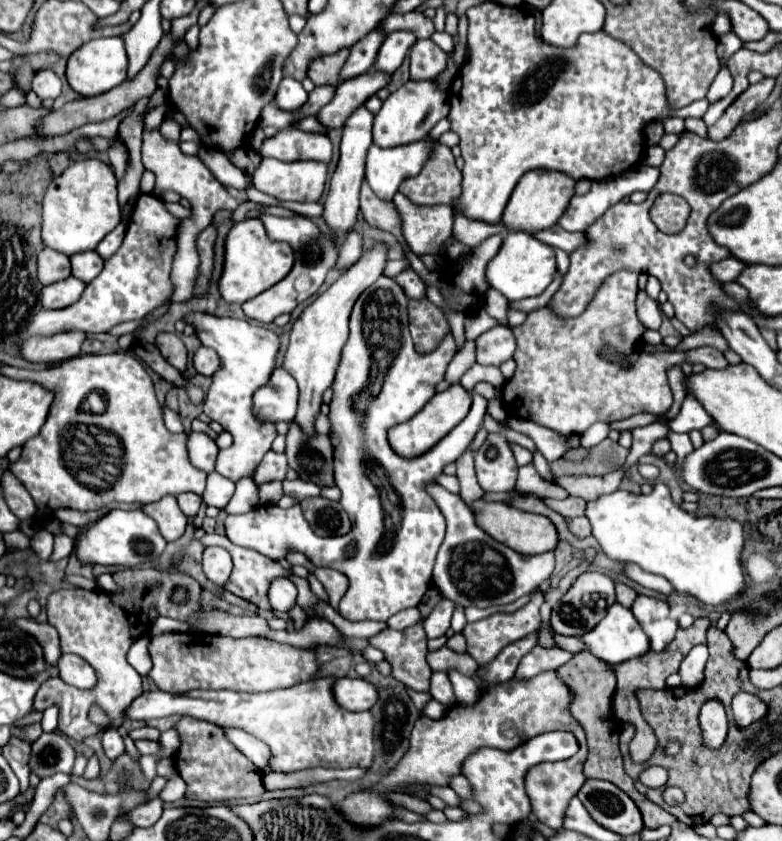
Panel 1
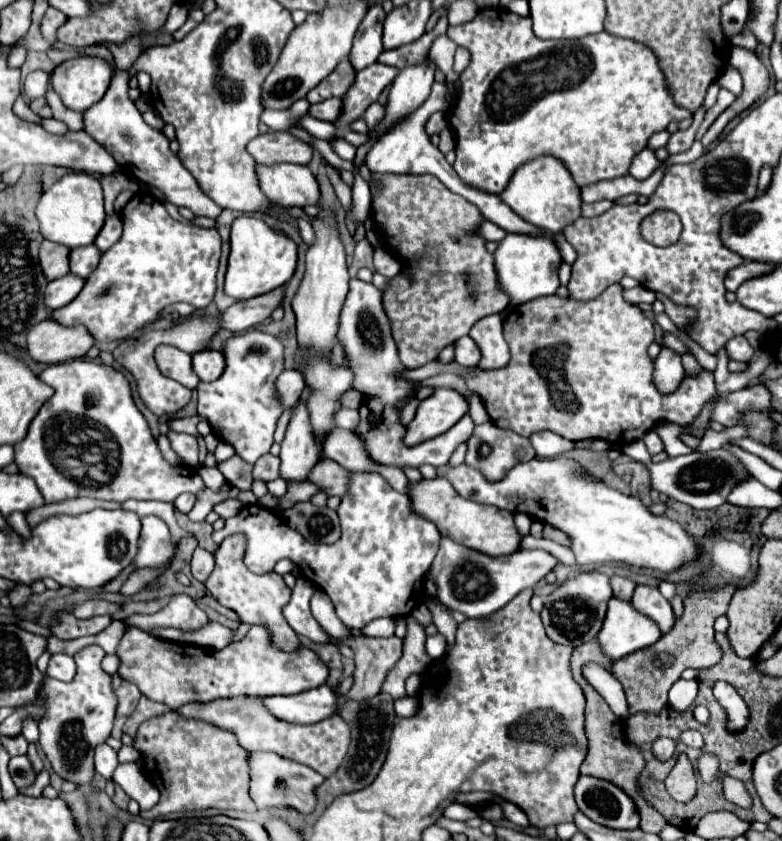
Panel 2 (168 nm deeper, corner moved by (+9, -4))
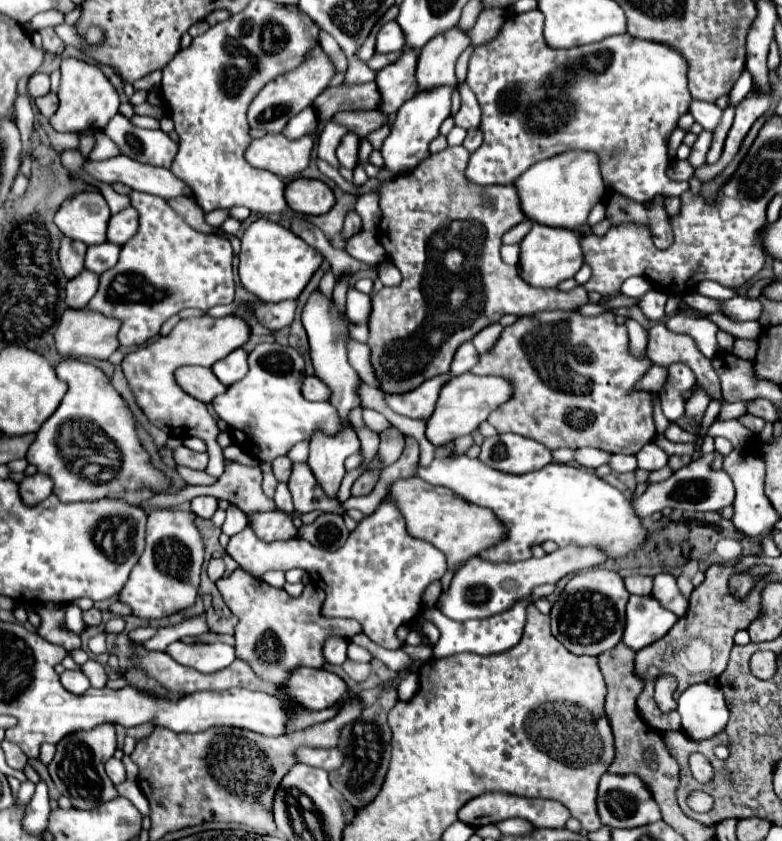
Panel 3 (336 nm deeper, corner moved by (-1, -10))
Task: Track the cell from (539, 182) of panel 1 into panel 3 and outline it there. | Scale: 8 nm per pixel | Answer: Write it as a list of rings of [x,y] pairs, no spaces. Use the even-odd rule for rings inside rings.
[[[581,151],[561,153],[557,157],[531,165],[515,181],[515,187],[521,201],[521,211],[527,219],[569,231],[585,227],[593,205],[605,195],[605,187],[601,185],[601,173],[597,169],[597,157],[593,157],[593,153]]]

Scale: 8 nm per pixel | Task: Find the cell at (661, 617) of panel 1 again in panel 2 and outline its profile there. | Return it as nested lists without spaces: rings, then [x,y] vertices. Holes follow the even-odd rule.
[[[637,585],[631,603],[633,603],[641,613],[645,613],[645,615],[649,615],[653,621],[657,621],[661,633],[667,633],[667,631],[673,627],[673,623],[675,623],[673,609],[671,609],[669,601],[659,593],[657,587]]]

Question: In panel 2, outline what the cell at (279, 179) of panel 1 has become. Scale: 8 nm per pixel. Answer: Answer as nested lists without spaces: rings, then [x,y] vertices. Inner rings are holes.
[[[259,165],[263,193],[283,207],[317,205],[321,191],[305,165]]]

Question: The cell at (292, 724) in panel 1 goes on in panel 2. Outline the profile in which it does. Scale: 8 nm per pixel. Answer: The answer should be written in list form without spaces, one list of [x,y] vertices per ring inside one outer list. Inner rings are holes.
[[[247,695],[233,699],[215,699],[209,703],[187,703],[179,709],[179,713],[183,717],[199,717],[221,729],[233,731],[239,739],[239,745],[245,747],[247,751],[273,751],[281,757],[309,765],[323,777],[329,777],[331,773],[337,771],[337,767],[347,755],[351,741],[351,731],[341,717],[331,717],[327,721],[313,725],[291,725],[285,721],[277,721],[273,715],[263,711],[263,707],[257,703],[255,697]]]

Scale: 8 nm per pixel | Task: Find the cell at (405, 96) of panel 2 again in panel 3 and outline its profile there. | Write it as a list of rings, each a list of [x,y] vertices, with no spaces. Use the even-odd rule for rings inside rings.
[[[453,27],[441,37],[433,37],[425,49],[419,51],[417,59],[417,93],[431,91],[443,85],[457,85],[455,77],[455,61],[469,47],[469,39],[465,31]]]

